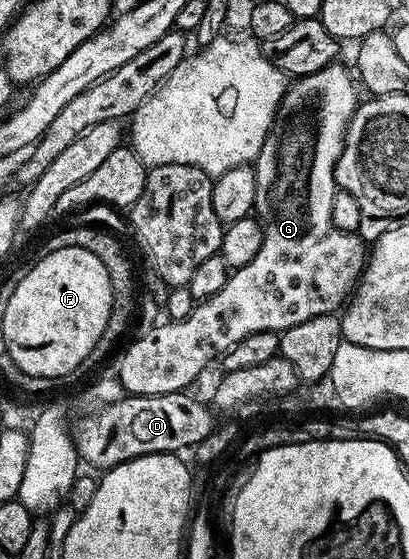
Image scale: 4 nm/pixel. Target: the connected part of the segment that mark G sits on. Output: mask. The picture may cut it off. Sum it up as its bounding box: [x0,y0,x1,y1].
[117,62,369,396]

